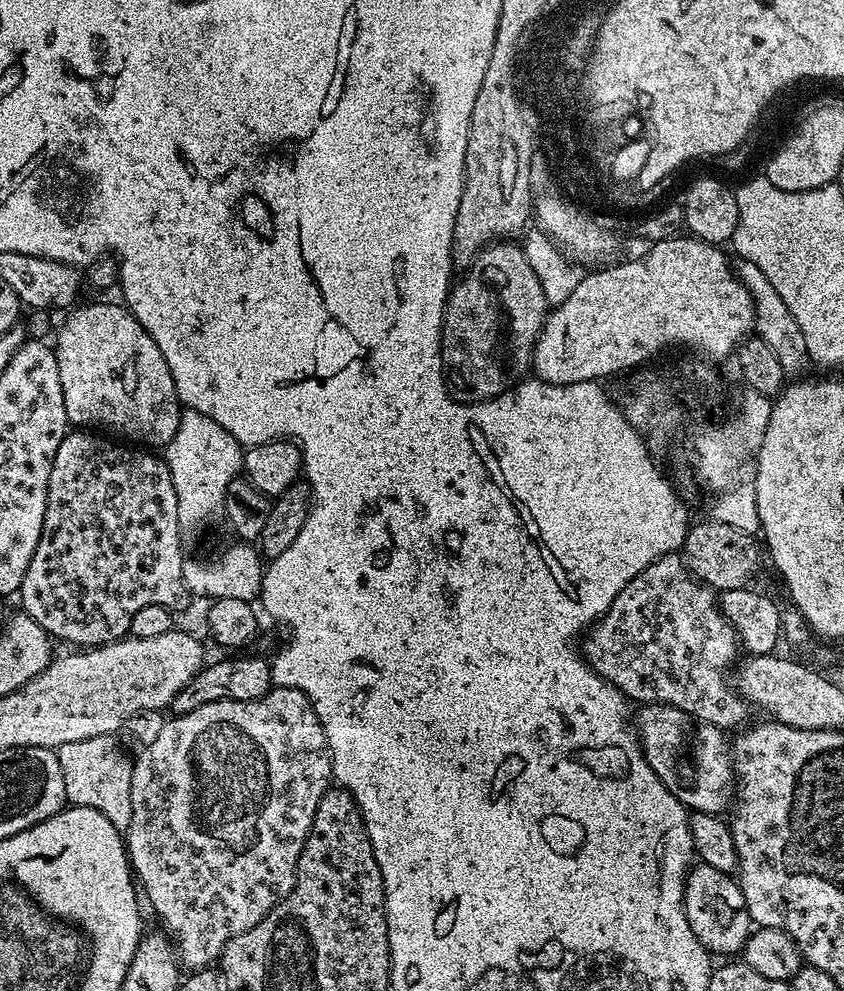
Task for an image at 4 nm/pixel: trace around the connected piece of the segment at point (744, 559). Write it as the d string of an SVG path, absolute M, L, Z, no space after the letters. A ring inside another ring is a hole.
M705 518L701 524L693 523L689 527L684 539L682 559L697 580L701 580L717 593L747 588L753 583L752 575L760 568L762 548L758 540L756 545L756 540L753 533L726 526L726 522Z

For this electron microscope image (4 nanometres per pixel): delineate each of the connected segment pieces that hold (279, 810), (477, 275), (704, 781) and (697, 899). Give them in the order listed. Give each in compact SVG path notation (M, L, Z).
M273 687L262 698L257 700L219 700L206 706L198 706L198 710L190 710L190 714L168 718L168 721L156 732L156 737L144 748L144 753L132 765L132 781L130 782L130 803L133 814L126 829L126 847L135 879L139 887L150 898L150 906L156 911L155 919L169 928L171 939L176 945L178 959L185 969L199 970L215 965L220 959L222 950L230 938L258 926L290 894L296 885L296 867L302 854L302 846L310 834L310 826L314 822L314 814L318 810L318 802L322 802L322 794L326 794L332 779L332 755L326 742L326 734L322 730L322 722L318 722L318 714L314 714L314 706L302 690Z
M497 242L481 248L464 276L451 285L444 304L444 321L440 331L440 356L444 359L444 374L448 391L465 404L495 400L521 383L529 375L532 351L540 331L544 329L550 305L543 293L542 283L527 262L523 247L516 242Z
M646 704L639 710L641 712L634 716L634 732L640 742L640 751L650 770L658 774L662 786L666 786L666 790L670 790L670 794L674 794L674 798L692 812L723 813L723 808L725 811L729 807L734 792L734 756L725 733L710 722L702 722L686 714L686 710L678 710L674 706Z
M703 862L693 863L684 878L684 909L694 938L698 938L709 953L724 956L720 958L735 957L732 955L743 949L746 938L754 930L739 883L729 873L714 870L714 866Z

